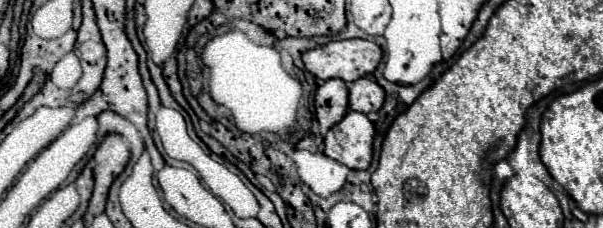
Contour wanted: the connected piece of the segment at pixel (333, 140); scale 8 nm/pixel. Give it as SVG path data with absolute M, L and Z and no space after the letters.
M348 111L344 119L328 129L324 153L350 169L368 169L372 161L374 125L364 113Z

